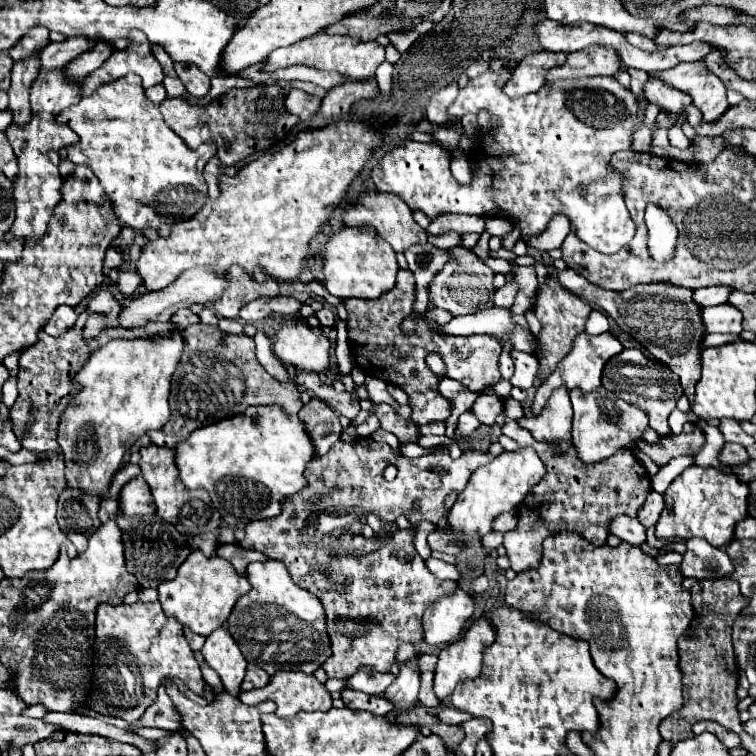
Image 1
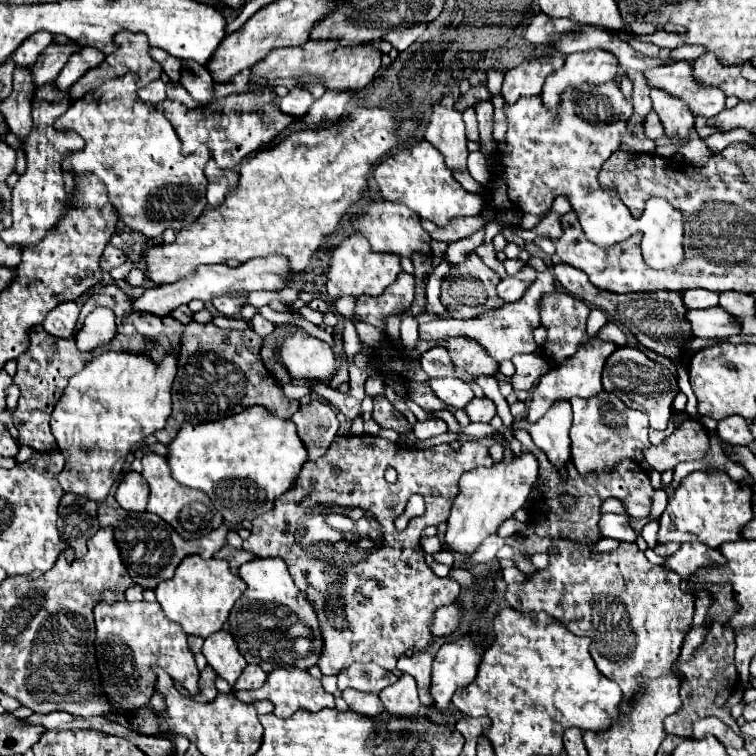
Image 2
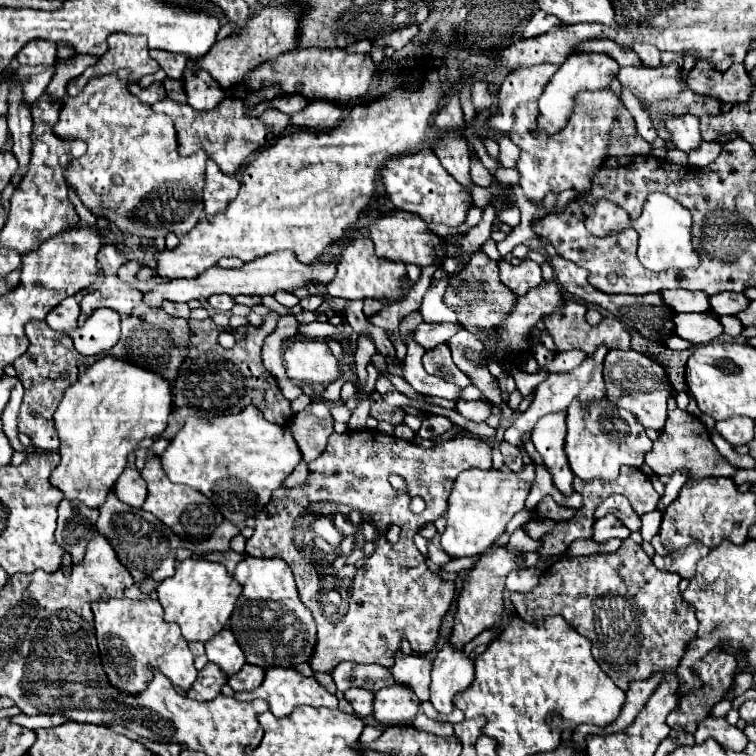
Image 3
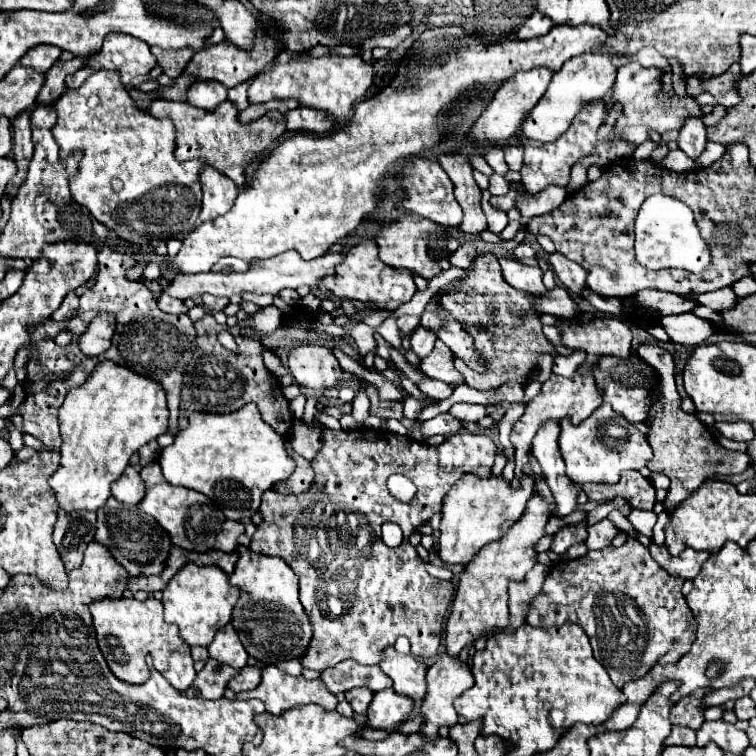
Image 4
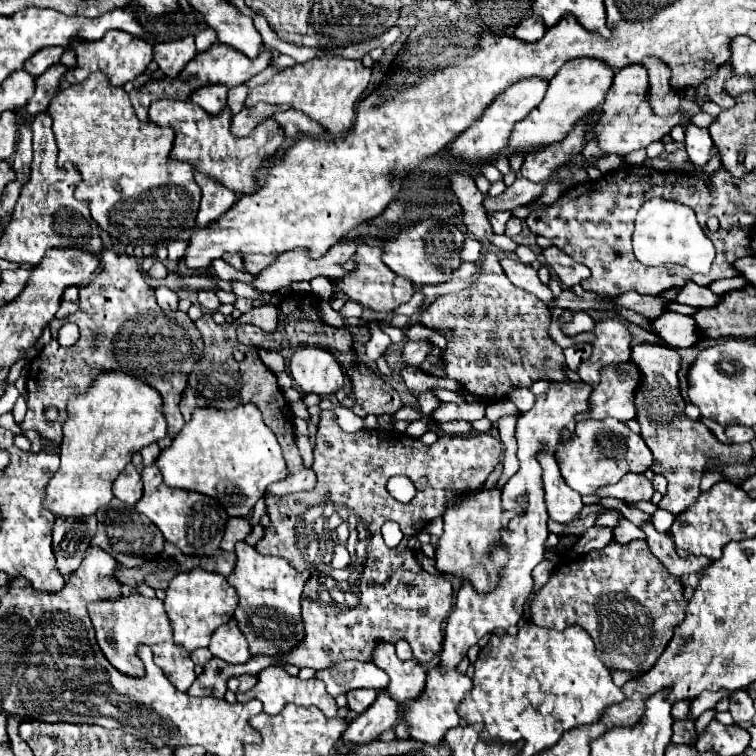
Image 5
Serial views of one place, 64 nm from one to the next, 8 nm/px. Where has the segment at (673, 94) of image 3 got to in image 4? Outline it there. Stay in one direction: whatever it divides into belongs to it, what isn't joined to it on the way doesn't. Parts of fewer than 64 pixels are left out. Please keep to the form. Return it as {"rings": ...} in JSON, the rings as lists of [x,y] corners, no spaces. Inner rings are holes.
{"rings":[[[630,60],[618,68],[612,96],[616,102],[622,104],[624,114],[616,122],[616,136],[632,144],[642,144],[648,140],[650,130],[664,134],[666,130],[680,128],[680,124],[684,124],[684,118],[688,116],[706,114],[704,106],[698,104],[696,98],[690,98],[690,96],[680,98],[676,94],[672,98],[660,98],[660,90],[662,90],[662,70],[660,68],[644,68],[636,60]]]}

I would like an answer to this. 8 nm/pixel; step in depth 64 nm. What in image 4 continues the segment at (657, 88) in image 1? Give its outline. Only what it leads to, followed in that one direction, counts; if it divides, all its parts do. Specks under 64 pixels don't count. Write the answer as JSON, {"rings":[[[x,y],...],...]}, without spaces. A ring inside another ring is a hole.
{"rings":[[[700,118],[684,120],[676,144],[690,158],[698,158],[706,146],[706,126],[702,124],[702,120]]]}

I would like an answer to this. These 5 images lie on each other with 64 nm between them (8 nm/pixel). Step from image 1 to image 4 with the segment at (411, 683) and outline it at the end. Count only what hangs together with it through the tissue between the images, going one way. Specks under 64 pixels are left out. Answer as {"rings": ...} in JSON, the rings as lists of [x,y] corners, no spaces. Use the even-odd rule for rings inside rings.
{"rings":[[[386,688],[374,694],[368,708],[368,726],[380,730],[394,730],[410,718],[416,700],[398,694],[394,688]]]}

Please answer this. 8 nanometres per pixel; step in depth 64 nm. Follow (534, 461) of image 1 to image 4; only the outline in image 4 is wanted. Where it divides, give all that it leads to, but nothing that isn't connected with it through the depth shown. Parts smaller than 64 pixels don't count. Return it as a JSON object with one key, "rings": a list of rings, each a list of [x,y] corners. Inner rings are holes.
{"rings":[[[464,474],[444,498],[440,540],[438,540],[440,560],[448,566],[452,564],[466,566],[482,546],[500,540],[508,532],[508,528],[522,516],[532,492],[534,492],[532,476],[524,476],[520,480],[520,488],[514,488],[502,476],[480,478],[474,474]]]}

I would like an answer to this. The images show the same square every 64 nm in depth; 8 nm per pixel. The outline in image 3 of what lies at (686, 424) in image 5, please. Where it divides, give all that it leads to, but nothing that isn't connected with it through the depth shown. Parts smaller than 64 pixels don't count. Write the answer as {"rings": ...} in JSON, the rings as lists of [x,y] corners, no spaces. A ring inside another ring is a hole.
{"rings":[[[674,398],[668,402],[668,424],[664,426],[660,438],[654,440],[652,450],[646,454],[646,464],[658,476],[662,476],[662,474],[670,476],[678,468],[688,468],[690,480],[702,480],[708,476],[732,476],[736,472],[736,466],[732,466],[728,460],[724,460],[718,454],[716,446],[710,440],[706,426],[696,416],[690,416],[688,412],[680,410],[676,406]]]}

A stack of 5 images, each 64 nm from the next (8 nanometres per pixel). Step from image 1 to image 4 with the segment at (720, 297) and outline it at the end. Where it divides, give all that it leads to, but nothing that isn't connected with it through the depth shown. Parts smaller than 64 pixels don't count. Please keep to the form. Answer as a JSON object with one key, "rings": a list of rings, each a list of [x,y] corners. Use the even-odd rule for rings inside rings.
{"rings":[[[662,290],[640,292],[640,294],[636,294],[632,300],[640,300],[640,304],[644,304],[644,308],[656,308],[662,316],[666,316],[666,314],[692,312],[694,308],[700,306],[700,304],[698,304],[696,300],[692,300],[690,296],[672,294],[672,292],[662,292]]]}

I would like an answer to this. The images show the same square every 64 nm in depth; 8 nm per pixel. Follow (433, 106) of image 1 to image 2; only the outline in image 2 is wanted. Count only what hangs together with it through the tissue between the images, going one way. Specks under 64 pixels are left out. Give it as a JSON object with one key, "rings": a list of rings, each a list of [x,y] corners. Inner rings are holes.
{"rings":[[[452,88],[438,104],[432,108],[432,116],[426,128],[426,140],[436,146],[444,158],[450,170],[466,170],[466,134],[464,134],[464,122],[462,114],[456,112],[454,104],[460,96],[458,88]]]}

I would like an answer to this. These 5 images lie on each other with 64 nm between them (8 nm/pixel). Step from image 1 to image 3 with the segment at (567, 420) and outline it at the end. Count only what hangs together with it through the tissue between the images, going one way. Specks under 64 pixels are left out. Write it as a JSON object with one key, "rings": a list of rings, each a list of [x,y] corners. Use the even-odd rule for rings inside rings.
{"rings":[[[566,410],[546,414],[538,420],[538,424],[532,428],[532,442],[540,456],[544,458],[544,464],[548,472],[552,474],[554,486],[564,492],[572,494],[572,470],[568,466],[564,440],[566,440]]]}

